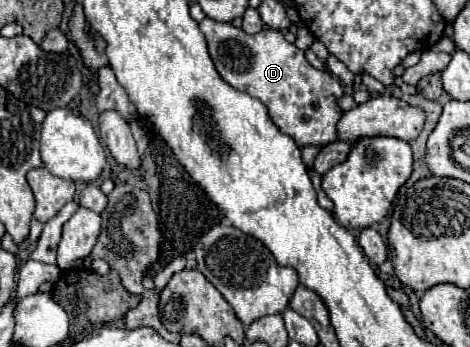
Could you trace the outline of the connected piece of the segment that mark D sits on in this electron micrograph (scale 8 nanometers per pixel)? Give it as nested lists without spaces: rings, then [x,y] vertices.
[[[208,17],[200,23],[200,31],[206,37],[208,53],[220,77],[234,89],[260,99],[280,133],[290,135],[298,147],[326,145],[336,139],[336,123],[342,115],[338,107],[338,99],[342,97],[340,81],[328,71],[314,69],[310,63],[308,73],[304,73],[304,51],[288,43],[280,31],[264,29],[256,35],[246,35],[232,23],[210,21]]]

